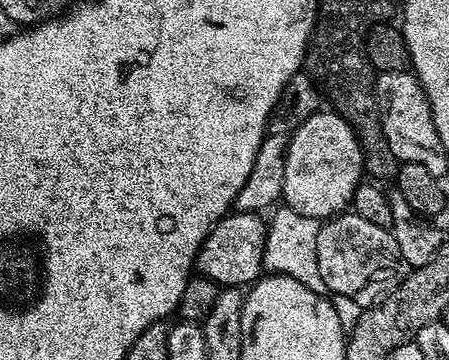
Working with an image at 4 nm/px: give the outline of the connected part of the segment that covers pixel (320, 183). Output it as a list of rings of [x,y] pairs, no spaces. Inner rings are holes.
[[[320,109],[295,131],[290,132],[285,153],[285,181],[282,202],[301,217],[326,221],[346,212],[351,205],[353,193],[365,179],[365,152],[354,127],[334,109]]]

